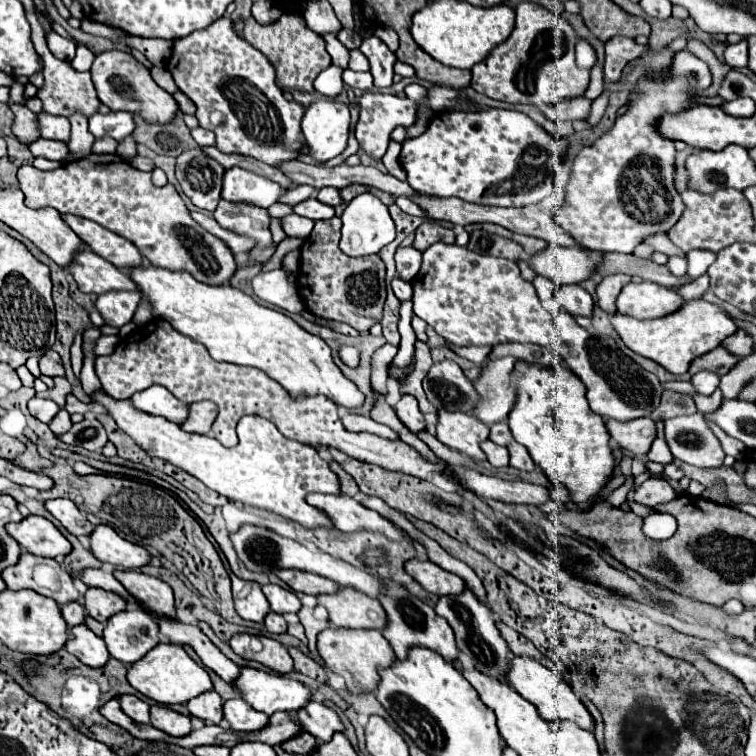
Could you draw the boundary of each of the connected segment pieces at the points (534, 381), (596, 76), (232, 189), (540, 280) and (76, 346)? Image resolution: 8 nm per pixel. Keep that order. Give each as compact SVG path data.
M517 360L515 368L511 372L509 386L515 394L515 404L513 410L509 412L509 428L513 432L513 438L527 446L531 458L535 460L537 466L541 466L551 482L557 486L565 486L571 490L573 502L579 504L581 510L587 510L591 506L589 498L593 498L609 480L613 472L613 456L611 456L611 446L609 446L609 432L605 428L605 420L595 414L589 408L589 402L585 398L585 386L577 378L577 374L571 368L555 368L555 366L537 366L525 360Z
M597 60L595 65L591 68L590 84L584 96L593 101L601 95L603 89L602 70L599 65L599 60Z
M229 168L223 174L221 196L229 202L247 202L255 206L269 208L287 192L285 186L263 178L259 174L247 172L243 168Z
M535 276L533 284L535 284L537 294L539 294L539 298L541 298L543 302L545 302L545 300L551 300L551 298L555 296L555 292L557 292L557 286L555 286L549 278L545 278L545 276Z
M79 333L75 336L75 340L70 349L72 370L77 378L80 375L84 357L82 352L82 335L82 333Z

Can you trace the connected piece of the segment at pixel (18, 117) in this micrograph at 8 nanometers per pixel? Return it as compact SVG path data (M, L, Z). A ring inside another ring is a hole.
M13 102L13 104L9 104L9 108L11 108L13 114L15 114L13 134L15 134L21 142L25 142L25 144L33 142L33 138L39 136L39 128L37 128L37 122L35 122L35 114L33 114L23 102Z

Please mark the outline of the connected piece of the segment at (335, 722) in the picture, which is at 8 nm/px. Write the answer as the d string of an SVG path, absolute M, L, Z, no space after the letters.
M315 700L307 702L303 708L295 712L295 716L303 724L303 728L317 738L317 742L331 740L335 732L343 732L343 724L337 718L335 710L331 710L321 702L315 702Z

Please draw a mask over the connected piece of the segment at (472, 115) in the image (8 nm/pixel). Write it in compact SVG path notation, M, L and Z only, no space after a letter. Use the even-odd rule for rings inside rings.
M485 110L485 112L439 112L421 136L405 138L399 162L407 172L407 182L431 196L461 198L487 206L529 206L545 200L553 192L555 166L565 160L569 142L557 140L527 114L517 110Z

